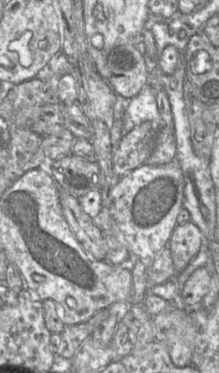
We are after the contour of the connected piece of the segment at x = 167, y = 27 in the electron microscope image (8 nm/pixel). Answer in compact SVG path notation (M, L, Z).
M168 17L170 20L160 20L149 29L154 37L157 54L163 51L167 45L173 45L180 53L183 53L189 39L198 32L179 19Z

